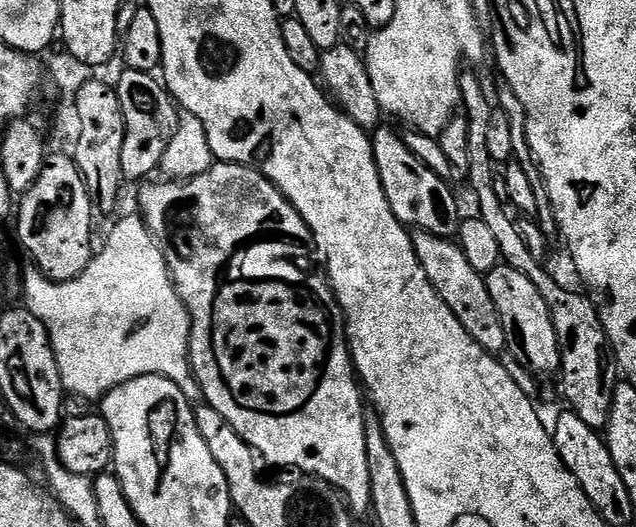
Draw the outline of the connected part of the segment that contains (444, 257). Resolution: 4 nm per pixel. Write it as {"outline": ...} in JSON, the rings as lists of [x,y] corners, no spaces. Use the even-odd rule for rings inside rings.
{"outline":[[[414,230],[414,251],[440,300],[452,308],[456,320],[464,324],[464,332],[480,344],[490,354],[501,355],[501,350],[506,346],[506,334],[508,338],[508,328],[503,324],[500,312],[496,312],[496,304],[492,304],[492,296],[486,287],[486,279],[472,264],[468,264],[468,256],[459,248],[457,241],[441,238],[432,232]]]}

